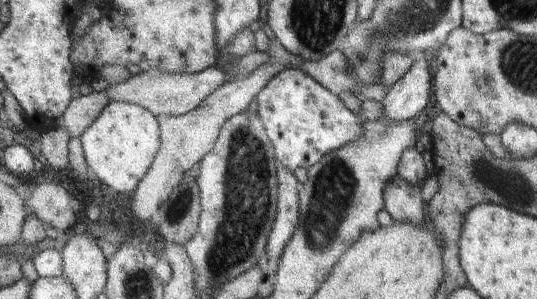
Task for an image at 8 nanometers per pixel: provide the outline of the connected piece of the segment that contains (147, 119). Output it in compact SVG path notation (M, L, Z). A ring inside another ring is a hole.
M113 101L81 138L92 176L105 188L121 194L133 194L148 176L159 155L162 139L157 117L147 108Z

